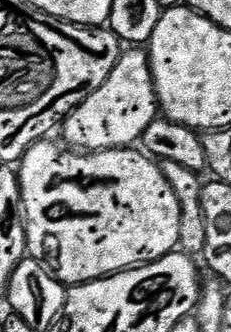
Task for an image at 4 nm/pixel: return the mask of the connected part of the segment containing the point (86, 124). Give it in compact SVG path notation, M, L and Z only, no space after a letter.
M141 49L122 50L111 77L83 100L63 124L65 139L70 148L86 151L110 151L120 147L132 148L144 131L159 118L157 94L153 88L153 70L149 56Z

